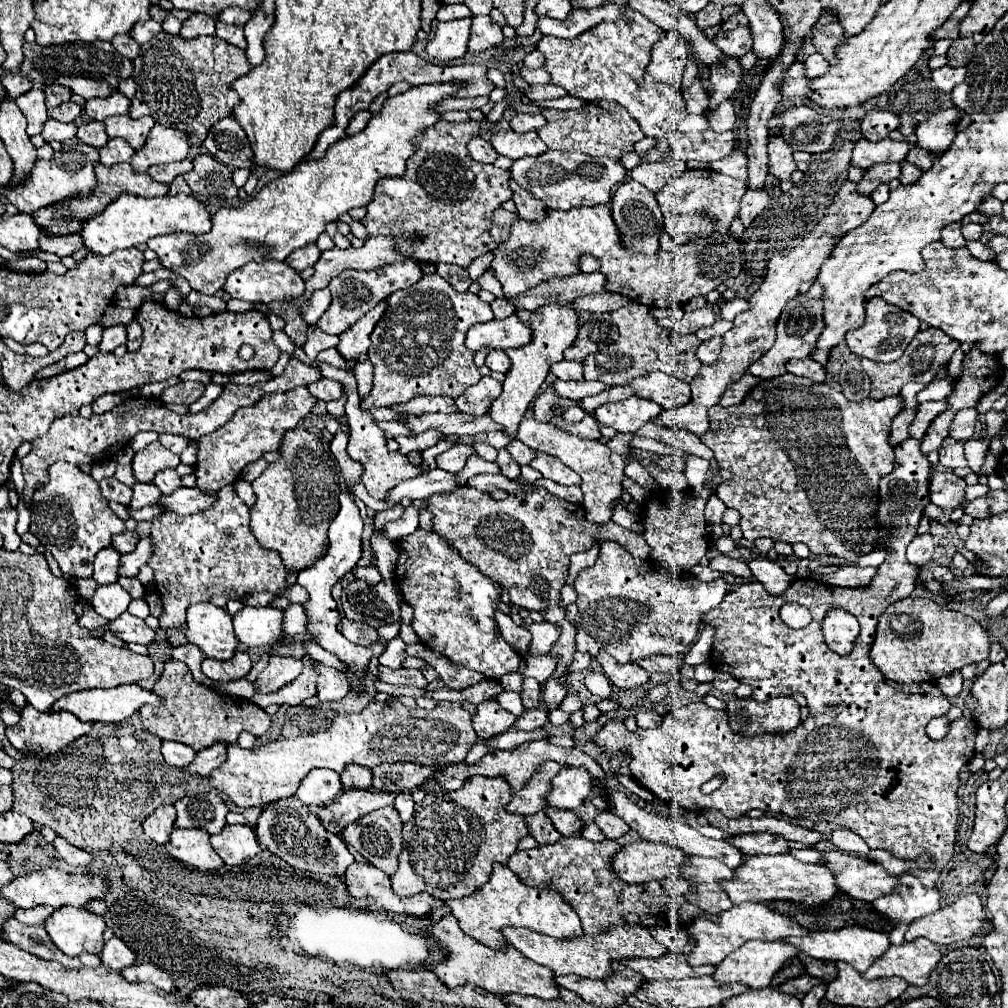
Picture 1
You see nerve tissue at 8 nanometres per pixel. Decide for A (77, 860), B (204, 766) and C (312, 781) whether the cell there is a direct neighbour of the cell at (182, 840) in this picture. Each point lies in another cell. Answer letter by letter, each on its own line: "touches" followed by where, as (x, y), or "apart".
A: apart
B: apart
C: apart

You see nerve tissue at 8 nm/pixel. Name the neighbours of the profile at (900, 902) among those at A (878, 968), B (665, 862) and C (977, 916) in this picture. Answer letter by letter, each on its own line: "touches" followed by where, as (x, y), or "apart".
A: touches (898, 943)
B: apart
C: touches (919, 918)

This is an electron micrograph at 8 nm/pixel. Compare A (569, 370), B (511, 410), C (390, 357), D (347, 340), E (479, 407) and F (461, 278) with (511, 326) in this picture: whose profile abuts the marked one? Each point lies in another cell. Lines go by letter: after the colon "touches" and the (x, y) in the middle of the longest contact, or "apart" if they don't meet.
A: apart
B: touches (527, 327)
C: touches (467, 332)
D: apart
E: apart
F: apart

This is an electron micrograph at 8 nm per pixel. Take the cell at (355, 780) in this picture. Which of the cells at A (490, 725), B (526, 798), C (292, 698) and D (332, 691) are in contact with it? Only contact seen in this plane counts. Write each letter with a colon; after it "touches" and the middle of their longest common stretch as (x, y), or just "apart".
A: apart
B: apart
C: apart
D: apart

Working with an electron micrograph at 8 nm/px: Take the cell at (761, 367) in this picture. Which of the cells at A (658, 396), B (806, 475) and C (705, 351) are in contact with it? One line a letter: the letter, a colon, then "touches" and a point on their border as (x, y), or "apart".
A: apart
B: touches (773, 377)
C: apart

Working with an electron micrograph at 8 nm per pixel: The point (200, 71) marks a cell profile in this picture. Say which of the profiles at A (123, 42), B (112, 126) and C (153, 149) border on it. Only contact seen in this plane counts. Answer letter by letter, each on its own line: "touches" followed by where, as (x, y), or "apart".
A: touches (138, 53)
B: touches (143, 116)
C: touches (177, 129)

